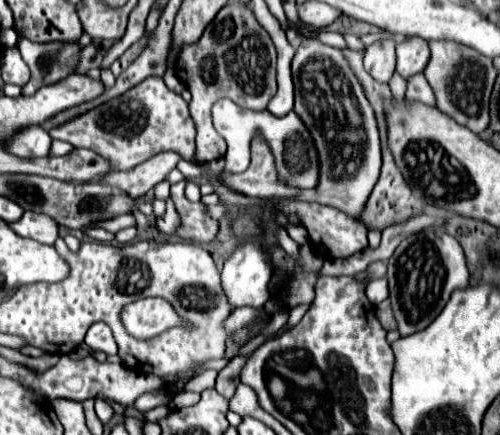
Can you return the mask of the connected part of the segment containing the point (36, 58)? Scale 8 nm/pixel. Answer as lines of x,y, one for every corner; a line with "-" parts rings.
21,40
19,52
31,70
31,80
23,86
23,94
31,96
43,84
49,86
75,74
81,46
79,42
35,44
29,40

